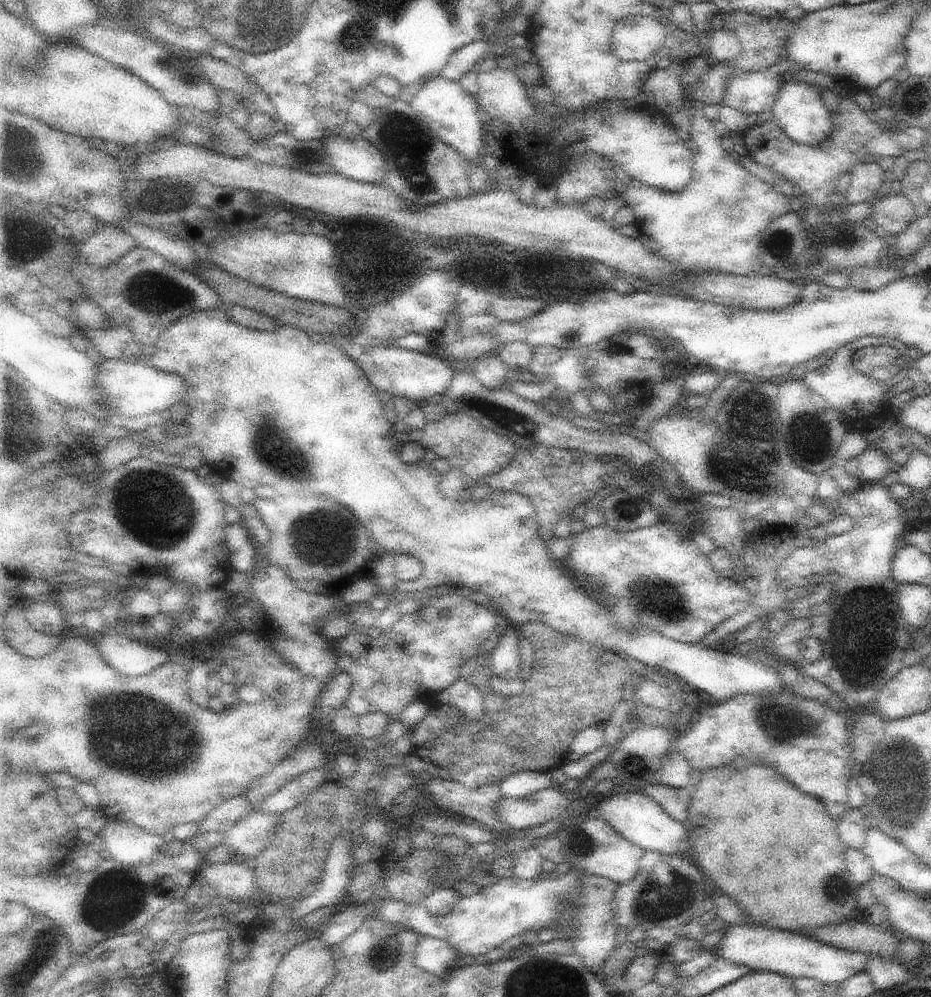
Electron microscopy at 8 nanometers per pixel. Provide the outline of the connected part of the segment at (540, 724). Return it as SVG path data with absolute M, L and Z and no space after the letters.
M538 624L538 628L540 630L536 630L538 634L534 636L534 644L535 647L535 655L533 661L533 669L531 670L531 675L525 679L525 687L522 691L522 694L514 695L511 697L507 697L498 693L495 693L490 686L490 677L493 672L491 671L491 659L490 656L484 658L482 654L477 654L470 658L470 660L466 661L466 664L462 667L460 677L468 680L470 684L480 688L482 691L482 696L484 696L484 716L477 721L471 721L466 718L456 707L448 706L448 705L438 705L431 704L430 711L426 718L419 722L416 725L415 729L411 733L413 748L412 754L421 757L424 760L430 760L435 765L443 766L444 768L449 768L449 773L452 779L458 781L460 784L467 786L469 789L477 789L482 785L497 785L503 778L506 778L509 774L520 772L520 771L551 771L554 768L562 768L567 760L567 754L574 740L574 737L585 728L596 726L596 725L607 725L611 714L616 710L618 703L623 700L623 688L624 685L628 682L628 680L635 679L632 674L632 668L630 667L630 660L626 662L624 658L620 658L618 654L614 654L614 652L608 652L608 650L604 650L604 648L600 648L600 646L584 646L584 644L580 644L577 640L573 638L567 637L562 633L559 633L557 630L554 630L551 626L547 624Z

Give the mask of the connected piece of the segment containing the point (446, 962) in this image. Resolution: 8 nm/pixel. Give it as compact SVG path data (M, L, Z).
M426 935L418 941L413 959L418 968L446 981L456 966L457 950L445 940Z

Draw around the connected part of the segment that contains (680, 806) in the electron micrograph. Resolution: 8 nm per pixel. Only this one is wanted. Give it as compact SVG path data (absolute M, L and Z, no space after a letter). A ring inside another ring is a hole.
M650 785L642 793L654 799L674 820L681 823L688 820L692 802L690 787L670 788L662 785Z

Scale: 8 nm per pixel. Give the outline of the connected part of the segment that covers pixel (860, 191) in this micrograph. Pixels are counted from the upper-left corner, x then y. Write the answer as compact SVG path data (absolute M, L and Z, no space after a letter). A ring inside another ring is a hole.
M876 162L858 163L850 174L851 185L844 193L848 204L871 201L885 182L885 170Z

